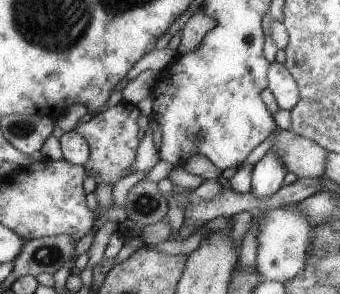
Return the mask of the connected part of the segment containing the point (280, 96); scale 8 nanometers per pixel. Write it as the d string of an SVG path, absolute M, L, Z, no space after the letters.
M271 63L267 70L267 89L272 93L279 110L290 111L299 101L297 84L283 64Z

